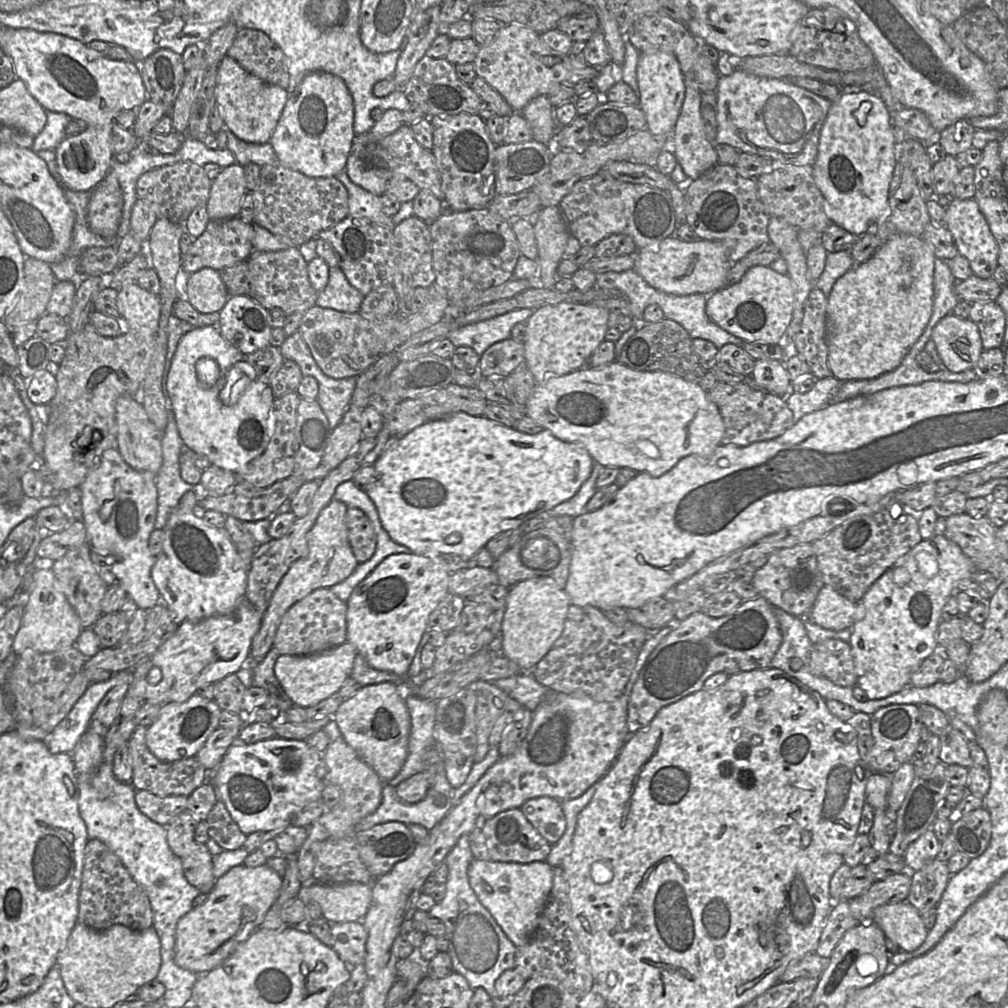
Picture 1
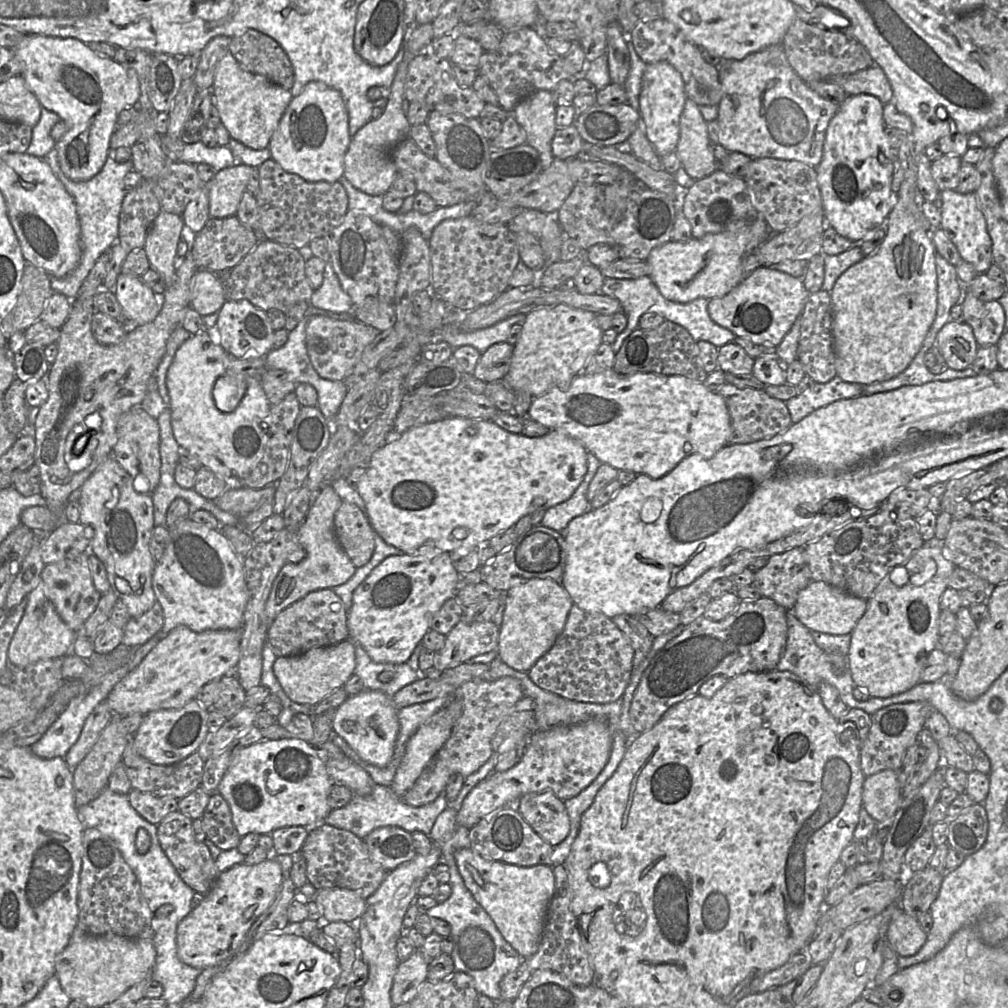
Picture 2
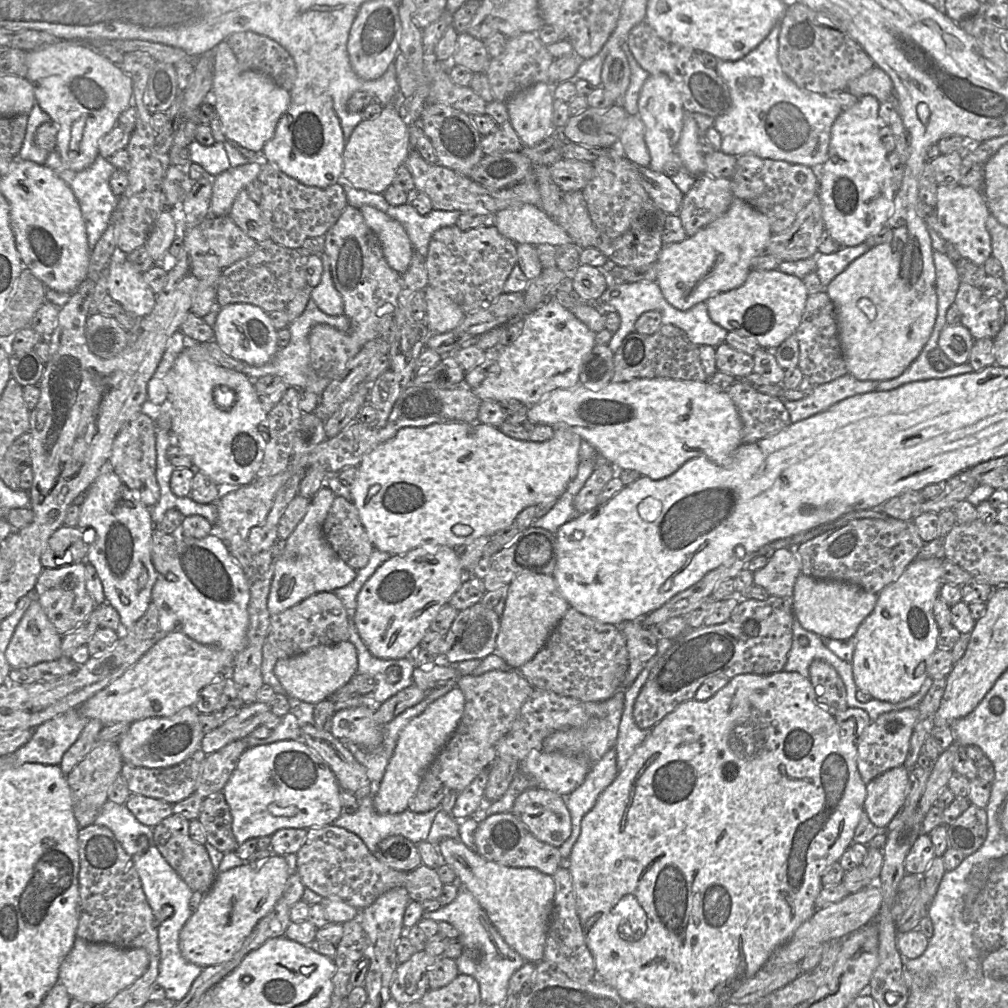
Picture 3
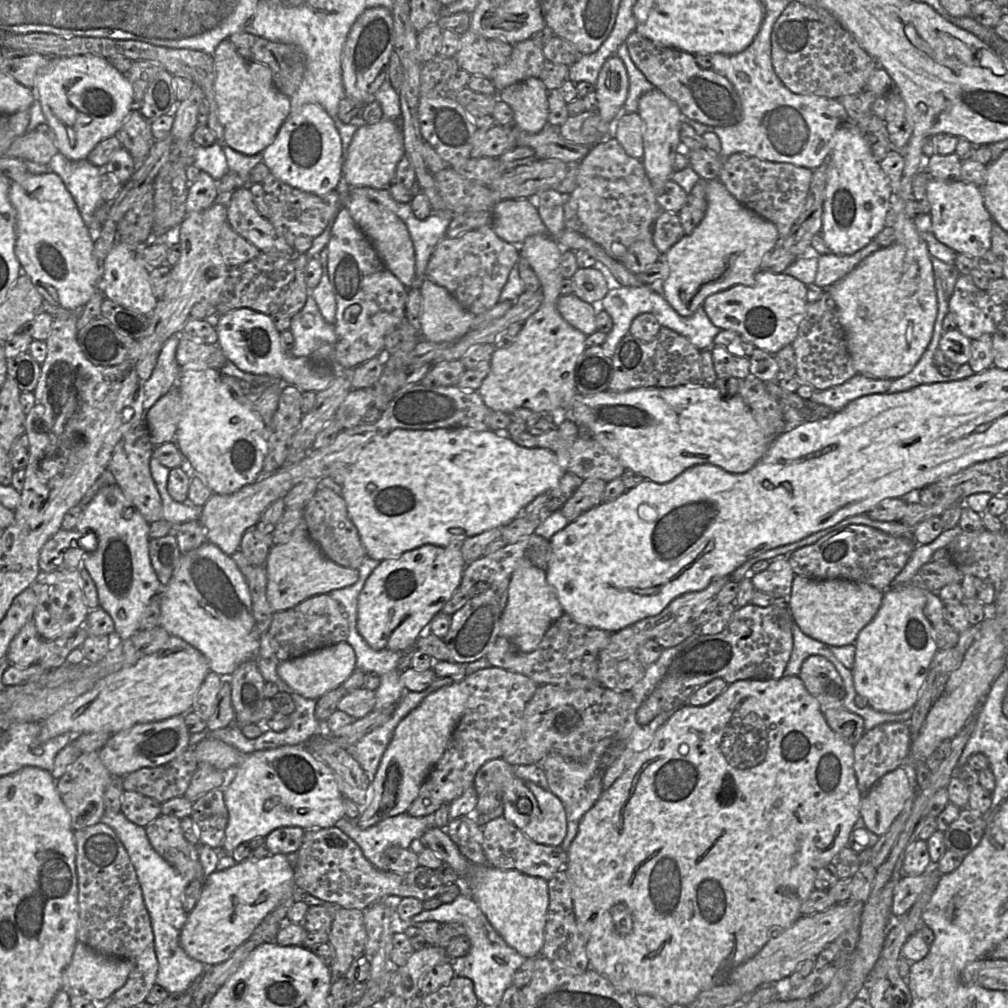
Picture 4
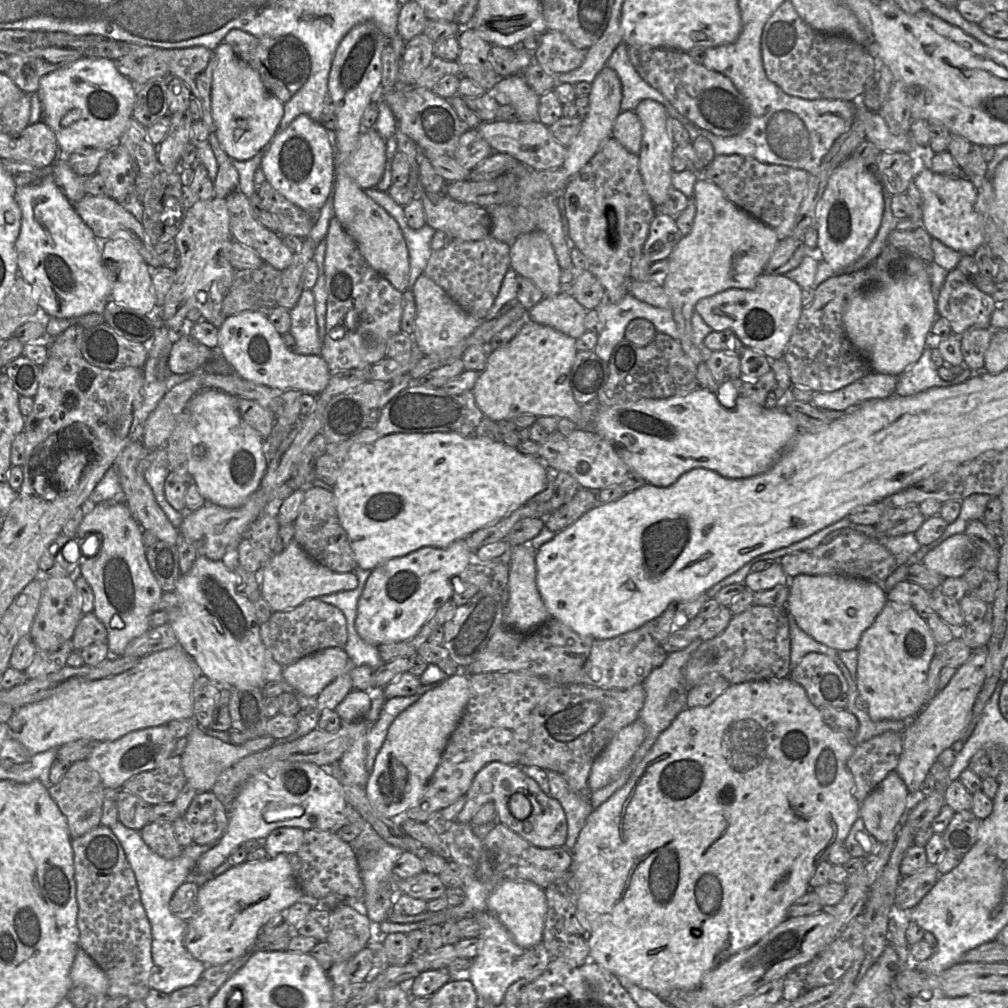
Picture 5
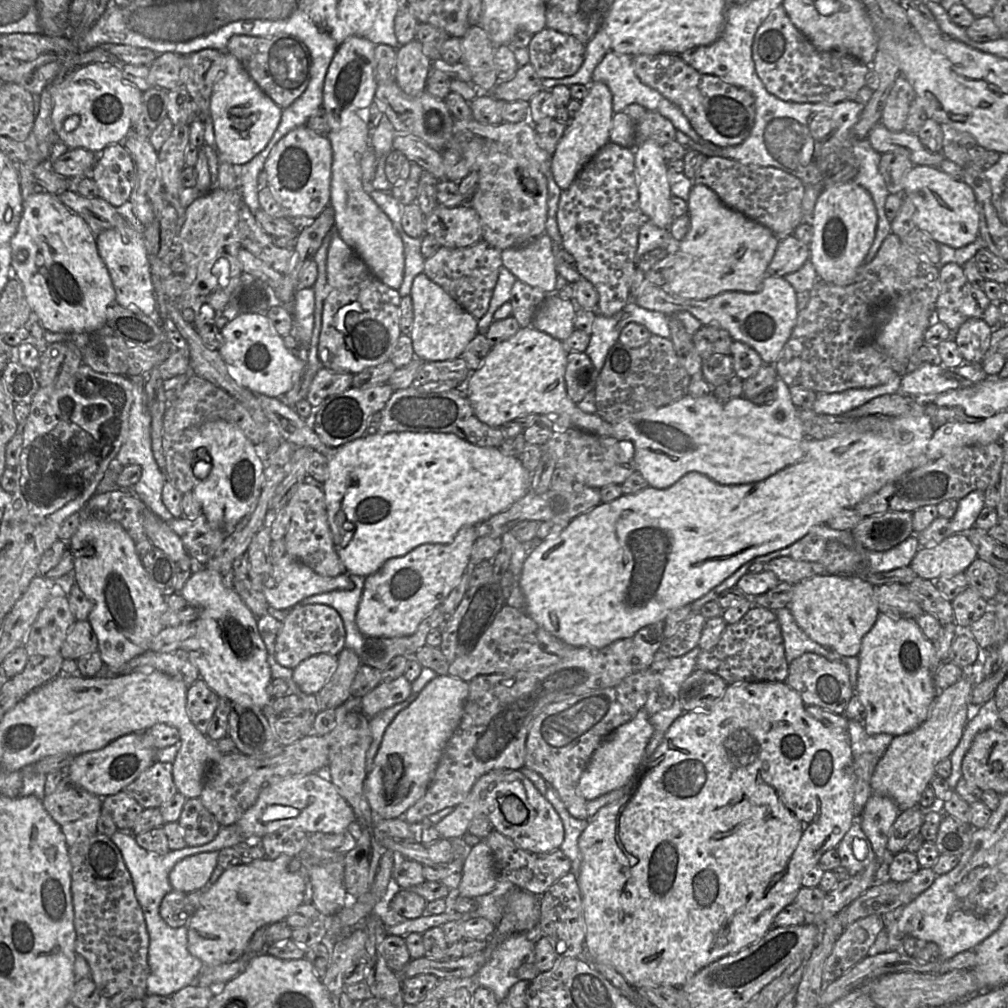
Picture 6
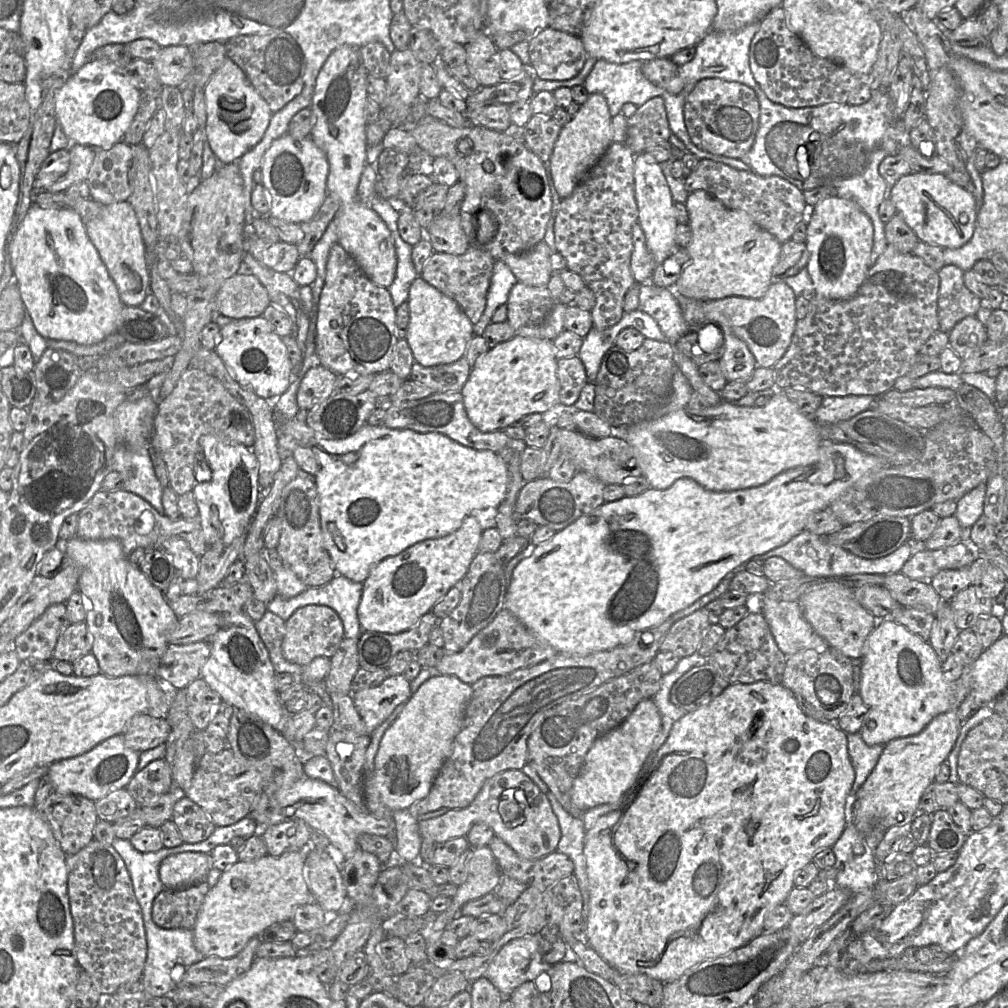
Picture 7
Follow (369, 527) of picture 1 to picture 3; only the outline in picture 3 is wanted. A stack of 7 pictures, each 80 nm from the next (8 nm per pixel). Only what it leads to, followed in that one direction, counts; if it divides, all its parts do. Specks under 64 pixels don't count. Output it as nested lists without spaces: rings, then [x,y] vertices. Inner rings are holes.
[[[336,496],[322,525],[323,536],[351,568],[365,567],[374,550],[352,500]]]

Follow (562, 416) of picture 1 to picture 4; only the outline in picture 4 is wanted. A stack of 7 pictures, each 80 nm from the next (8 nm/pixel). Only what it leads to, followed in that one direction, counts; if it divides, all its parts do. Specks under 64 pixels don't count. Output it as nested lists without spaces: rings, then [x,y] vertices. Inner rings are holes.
[[[676,386],[672,388],[646,387],[629,390],[620,393],[614,393],[609,390],[599,392],[591,396],[582,396],[576,393],[572,405],[565,417],[570,418],[579,428],[586,428],[591,432],[592,438],[596,440],[610,455],[617,459],[625,469],[630,469],[647,480],[663,484],[670,482],[687,468],[698,464],[711,464],[718,466],[729,473],[740,474],[753,468],[765,455],[770,445],[778,437],[775,435],[766,435],[756,422],[750,408],[739,396],[735,395],[729,398],[723,397],[715,386]]]

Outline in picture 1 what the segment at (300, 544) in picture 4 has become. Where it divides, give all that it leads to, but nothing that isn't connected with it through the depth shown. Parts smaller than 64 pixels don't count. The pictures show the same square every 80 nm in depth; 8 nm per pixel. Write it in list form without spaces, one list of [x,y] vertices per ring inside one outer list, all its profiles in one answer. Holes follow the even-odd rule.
[[[332,499],[319,513],[314,525],[307,533],[308,554],[295,561],[283,576],[272,594],[262,617],[259,632],[252,640],[250,658],[260,663],[273,647],[276,630],[285,612],[297,601],[318,588],[330,588],[348,578],[358,566],[348,539],[345,503]]]

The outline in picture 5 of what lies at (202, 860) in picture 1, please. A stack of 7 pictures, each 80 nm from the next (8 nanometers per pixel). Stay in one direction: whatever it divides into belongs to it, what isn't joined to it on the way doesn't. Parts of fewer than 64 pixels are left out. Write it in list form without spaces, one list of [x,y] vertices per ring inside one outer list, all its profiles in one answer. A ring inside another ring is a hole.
[[[172,822],[148,823],[140,830],[140,834],[147,846],[165,859],[178,857],[183,851],[175,837]]]

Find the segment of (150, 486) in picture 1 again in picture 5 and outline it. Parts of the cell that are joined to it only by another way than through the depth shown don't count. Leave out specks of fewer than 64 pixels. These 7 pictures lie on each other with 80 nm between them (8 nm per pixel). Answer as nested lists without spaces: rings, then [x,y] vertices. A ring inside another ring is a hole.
[[[113,501],[98,503],[95,508],[84,516],[80,523],[76,536],[86,539],[94,534],[99,538],[99,550],[93,557],[83,558],[74,574],[74,580],[81,575],[91,586],[94,593],[93,613],[105,625],[107,629],[107,644],[109,655],[112,657],[122,657],[128,643],[147,632],[149,618],[157,609],[162,597],[162,589],[159,586],[146,557],[146,549],[143,545],[143,529],[133,517],[130,508],[125,501]]]

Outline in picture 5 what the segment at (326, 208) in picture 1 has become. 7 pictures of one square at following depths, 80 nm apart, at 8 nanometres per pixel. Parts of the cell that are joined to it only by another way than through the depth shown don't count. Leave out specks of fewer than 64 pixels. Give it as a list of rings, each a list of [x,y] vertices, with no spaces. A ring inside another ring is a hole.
[[[267,180],[258,187],[257,192],[265,207],[279,219],[281,236],[309,237],[318,220],[318,213],[309,214],[293,204]]]

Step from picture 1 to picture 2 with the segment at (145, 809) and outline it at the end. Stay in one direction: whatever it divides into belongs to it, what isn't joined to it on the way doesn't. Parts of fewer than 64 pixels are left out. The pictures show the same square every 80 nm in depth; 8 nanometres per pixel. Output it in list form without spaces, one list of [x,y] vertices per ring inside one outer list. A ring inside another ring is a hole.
[[[131,789],[128,800],[141,817],[155,825],[158,825],[168,814],[178,811],[178,799],[172,797],[157,797]]]

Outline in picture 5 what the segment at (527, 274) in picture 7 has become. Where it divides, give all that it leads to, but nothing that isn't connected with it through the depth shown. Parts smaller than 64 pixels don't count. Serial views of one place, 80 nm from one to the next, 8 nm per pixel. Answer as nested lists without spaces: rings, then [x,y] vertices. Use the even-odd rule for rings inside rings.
[[[543,231],[522,234],[510,244],[510,268],[532,280],[544,297],[559,294],[562,270],[553,245]]]

